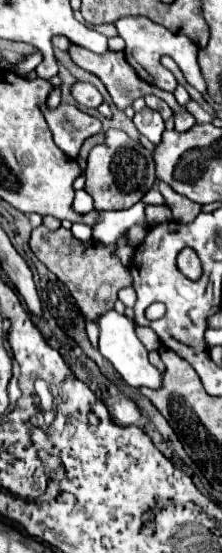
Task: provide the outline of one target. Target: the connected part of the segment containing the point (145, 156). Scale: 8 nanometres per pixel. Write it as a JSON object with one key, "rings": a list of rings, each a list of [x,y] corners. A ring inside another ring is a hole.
{"rings":[[[107,130],[103,144],[97,144],[85,168],[85,192],[93,198],[95,210],[125,210],[137,204],[143,194],[155,186],[153,152],[131,140],[123,130]]]}

